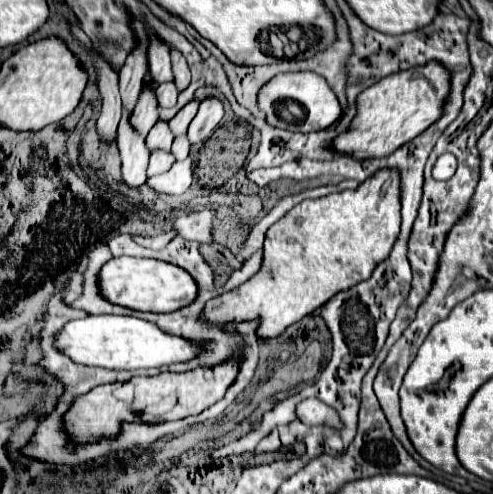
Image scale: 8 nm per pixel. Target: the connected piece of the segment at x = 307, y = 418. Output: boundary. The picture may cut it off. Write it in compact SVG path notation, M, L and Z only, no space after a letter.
M307 398L297 406L297 418L307 426L329 426L333 430L341 430L343 422L331 406L321 402L319 398Z

